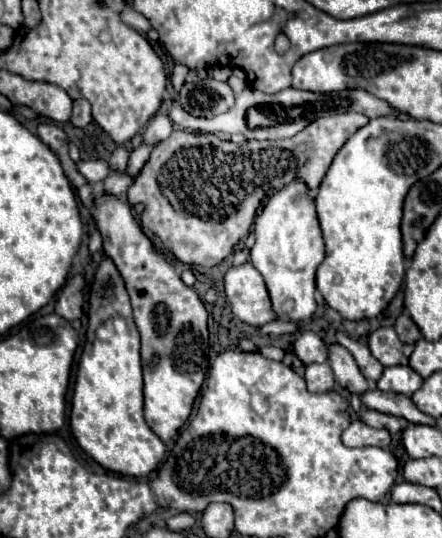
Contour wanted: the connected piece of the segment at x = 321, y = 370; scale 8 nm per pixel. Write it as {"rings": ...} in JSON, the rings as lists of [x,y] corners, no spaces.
{"rings":[[[327,362],[325,364],[309,364],[305,370],[305,382],[307,382],[307,388],[317,394],[333,390],[335,380],[333,380],[331,366]]]}

